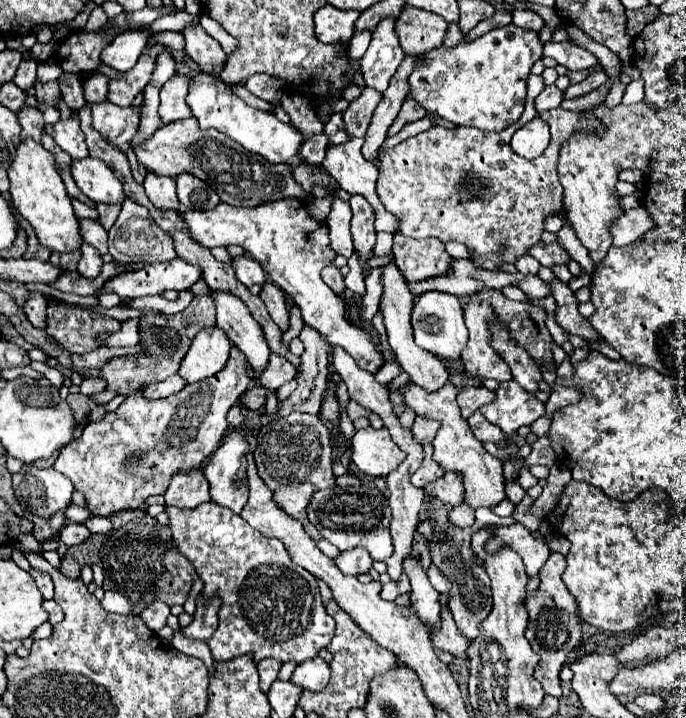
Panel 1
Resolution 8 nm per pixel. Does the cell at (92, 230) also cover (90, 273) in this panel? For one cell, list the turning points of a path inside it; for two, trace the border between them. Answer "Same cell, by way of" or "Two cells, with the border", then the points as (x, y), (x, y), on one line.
Two cells, with the border (84, 243), (88, 243), (91, 247), (94, 247), (94, 250), (99, 251), (99, 253), (102, 255)

